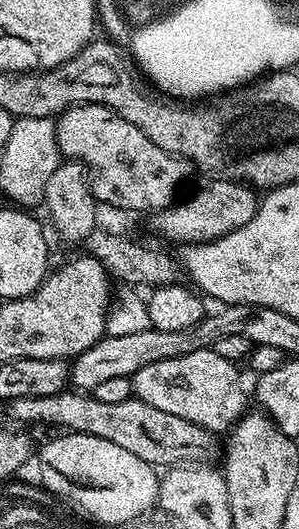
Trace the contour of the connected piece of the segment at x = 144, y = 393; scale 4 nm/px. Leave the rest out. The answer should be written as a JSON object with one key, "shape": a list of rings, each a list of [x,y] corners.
{"shape":[[[214,349],[177,355],[177,359],[161,359],[161,363],[149,363],[149,367],[141,367],[141,371],[135,373],[134,396],[168,415],[189,419],[189,423],[201,426],[212,435],[223,435],[242,419],[248,408],[239,386],[239,368],[236,362],[221,359]]]}

